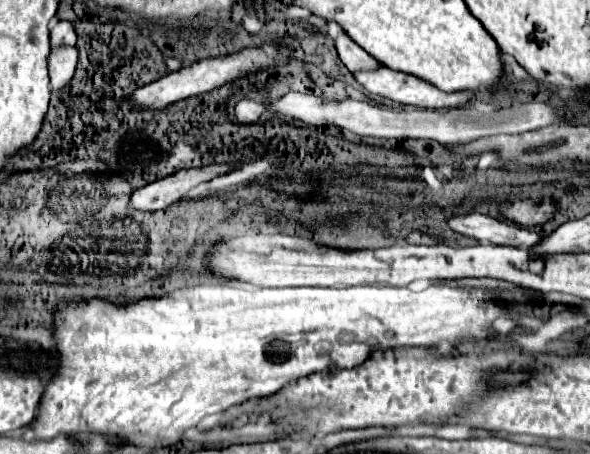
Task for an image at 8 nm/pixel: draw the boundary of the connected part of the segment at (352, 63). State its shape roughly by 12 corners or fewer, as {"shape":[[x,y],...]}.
{"shape":[[343,31],[335,47],[345,67],[355,73],[383,67]]}

